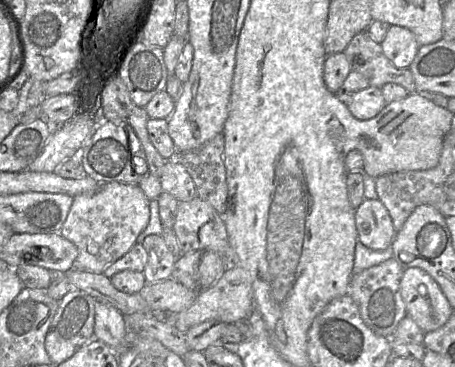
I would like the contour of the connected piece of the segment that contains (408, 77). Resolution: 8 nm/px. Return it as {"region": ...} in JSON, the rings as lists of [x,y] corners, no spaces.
{"region":[[[367,30],[356,34],[344,50],[351,70],[366,77],[371,86],[382,88],[387,83],[416,92],[413,74],[409,68],[397,68],[384,55],[381,44],[375,42]]]}

